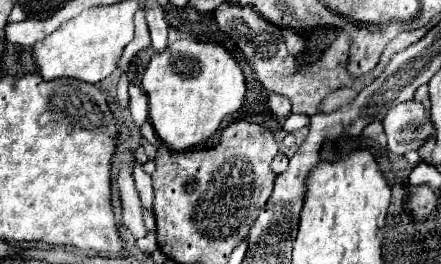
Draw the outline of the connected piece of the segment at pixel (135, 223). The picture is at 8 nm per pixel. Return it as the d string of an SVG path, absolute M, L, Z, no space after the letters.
M126 154L120 160L118 188L120 188L120 202L122 202L122 226L130 230L134 238L146 236L146 228L142 222L142 204L132 176L132 154Z

